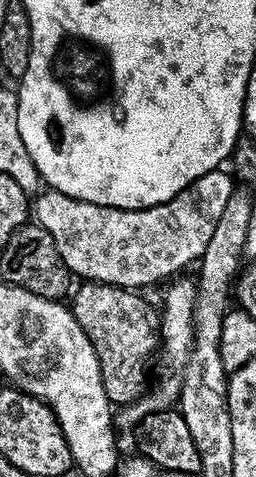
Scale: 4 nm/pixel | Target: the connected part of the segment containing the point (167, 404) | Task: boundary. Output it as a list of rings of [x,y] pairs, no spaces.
[[[176,279],[171,289],[167,292],[167,297],[161,304],[161,356],[163,352],[163,364],[169,371],[175,372],[175,376],[163,376],[155,384],[155,389],[151,393],[140,395],[134,404],[128,404],[118,413],[117,420],[121,425],[131,424],[138,425],[140,420],[145,419],[149,414],[154,412],[166,412],[174,409],[179,402],[181,394],[181,382],[183,381],[183,367],[187,364],[187,359],[191,353],[191,347],[195,341],[195,293],[197,284],[194,279],[179,280]]]

